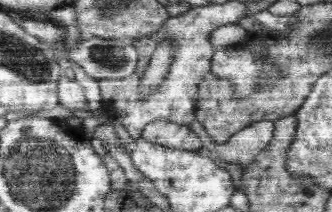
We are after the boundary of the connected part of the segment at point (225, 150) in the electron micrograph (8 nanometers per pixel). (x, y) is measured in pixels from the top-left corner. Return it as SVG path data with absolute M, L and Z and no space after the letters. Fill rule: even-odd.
M261 121L236 132L227 143L217 144L201 126L194 126L202 147L211 151L223 162L239 164L245 170L269 144L274 131L274 121Z

